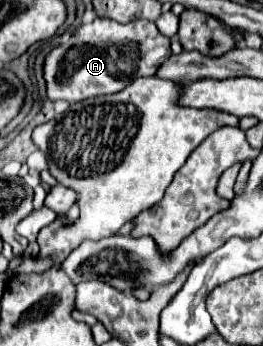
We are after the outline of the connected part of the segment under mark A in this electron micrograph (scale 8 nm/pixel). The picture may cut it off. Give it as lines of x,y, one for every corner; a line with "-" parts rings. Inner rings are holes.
97,17
91,23
83,23
67,43
51,49
43,61
43,77
47,85
49,101
77,103
89,97
111,95
125,85
133,83
139,75
151,77
157,67
171,55
169,39
163,37
151,21
117,23

